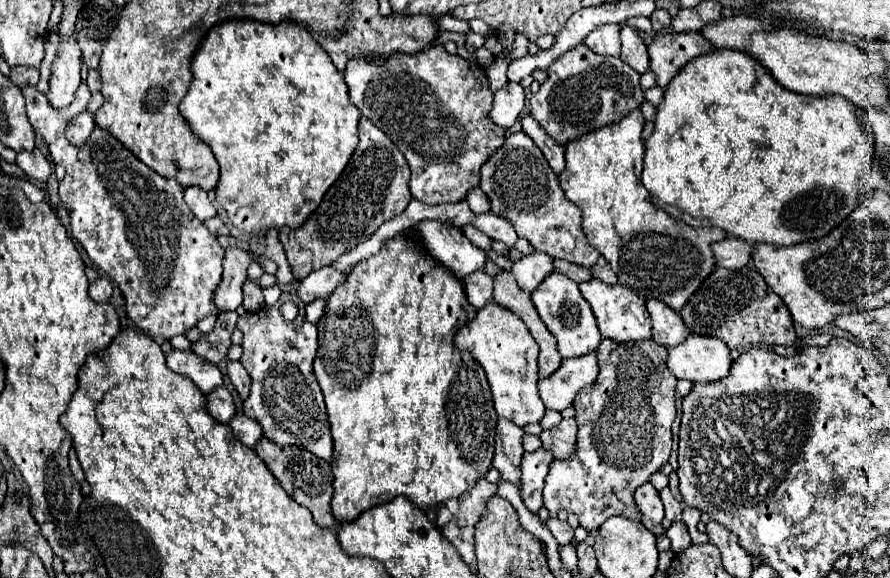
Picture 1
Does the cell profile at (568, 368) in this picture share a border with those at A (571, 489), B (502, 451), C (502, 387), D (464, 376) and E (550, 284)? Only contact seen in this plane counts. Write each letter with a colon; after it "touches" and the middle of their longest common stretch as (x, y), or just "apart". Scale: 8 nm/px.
A: touches (592, 382)
B: apart
C: touches (539, 395)
D: apart
E: touches (578, 356)

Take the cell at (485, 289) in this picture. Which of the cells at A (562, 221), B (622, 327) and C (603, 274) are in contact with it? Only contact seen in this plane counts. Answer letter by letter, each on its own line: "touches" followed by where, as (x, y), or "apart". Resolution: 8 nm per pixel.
A: apart
B: apart
C: apart

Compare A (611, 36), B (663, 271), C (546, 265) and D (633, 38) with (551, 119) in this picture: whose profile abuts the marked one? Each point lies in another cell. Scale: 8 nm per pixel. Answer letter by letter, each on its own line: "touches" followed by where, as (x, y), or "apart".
A: touches (597, 52)
B: touches (601, 126)
C: apart
D: touches (629, 65)

